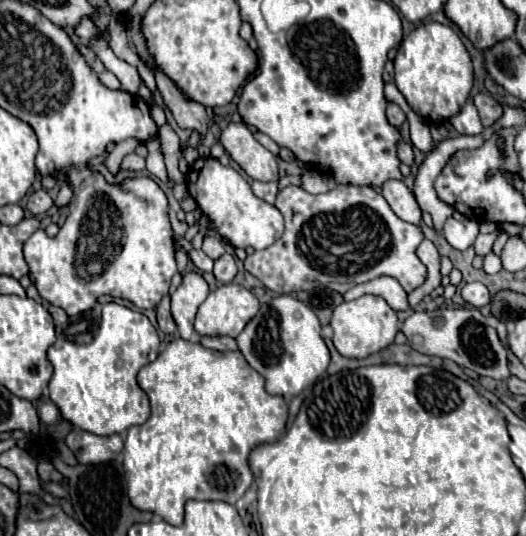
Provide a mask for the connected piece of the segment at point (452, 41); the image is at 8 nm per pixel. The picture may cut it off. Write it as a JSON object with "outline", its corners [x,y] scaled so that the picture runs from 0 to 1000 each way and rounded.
{"outline":[[[814,41],[768,67],[749,108],[749,153],[779,201],[814,231],[840,231],[848,216],[863,216],[878,187],[897,168],[897,116],[875,67],[848,45]]]}

